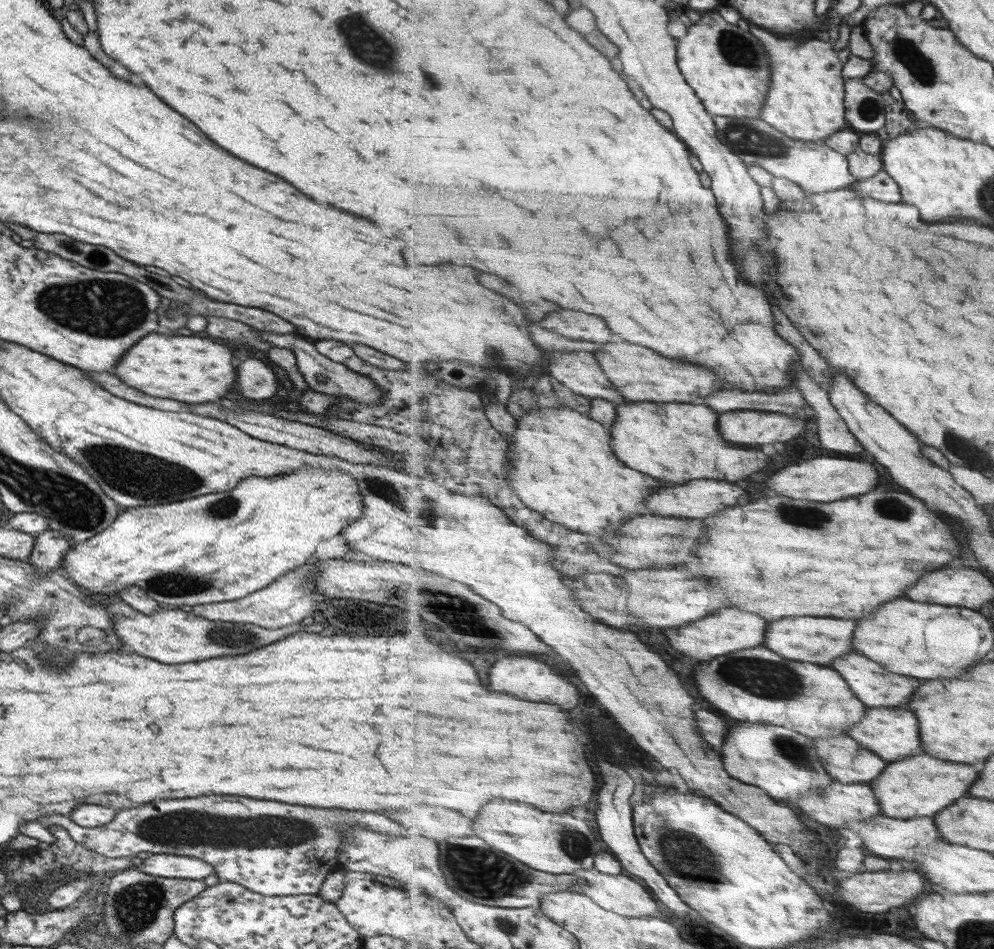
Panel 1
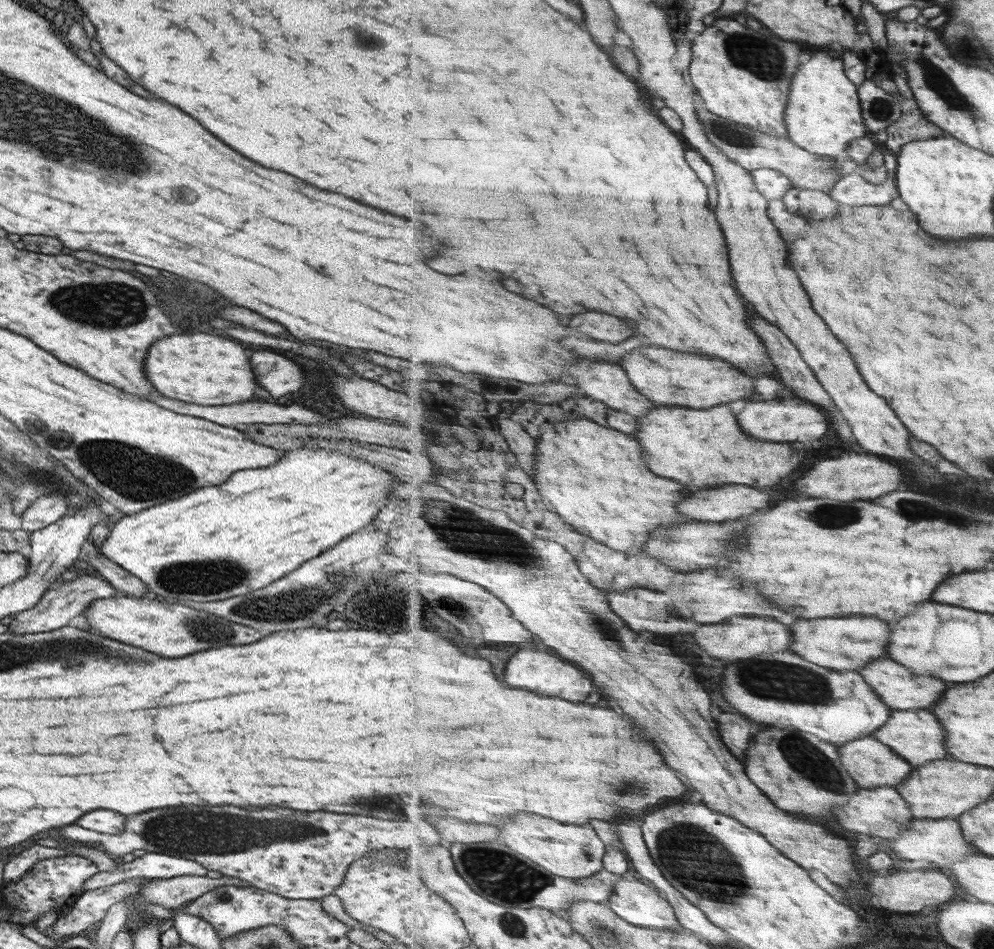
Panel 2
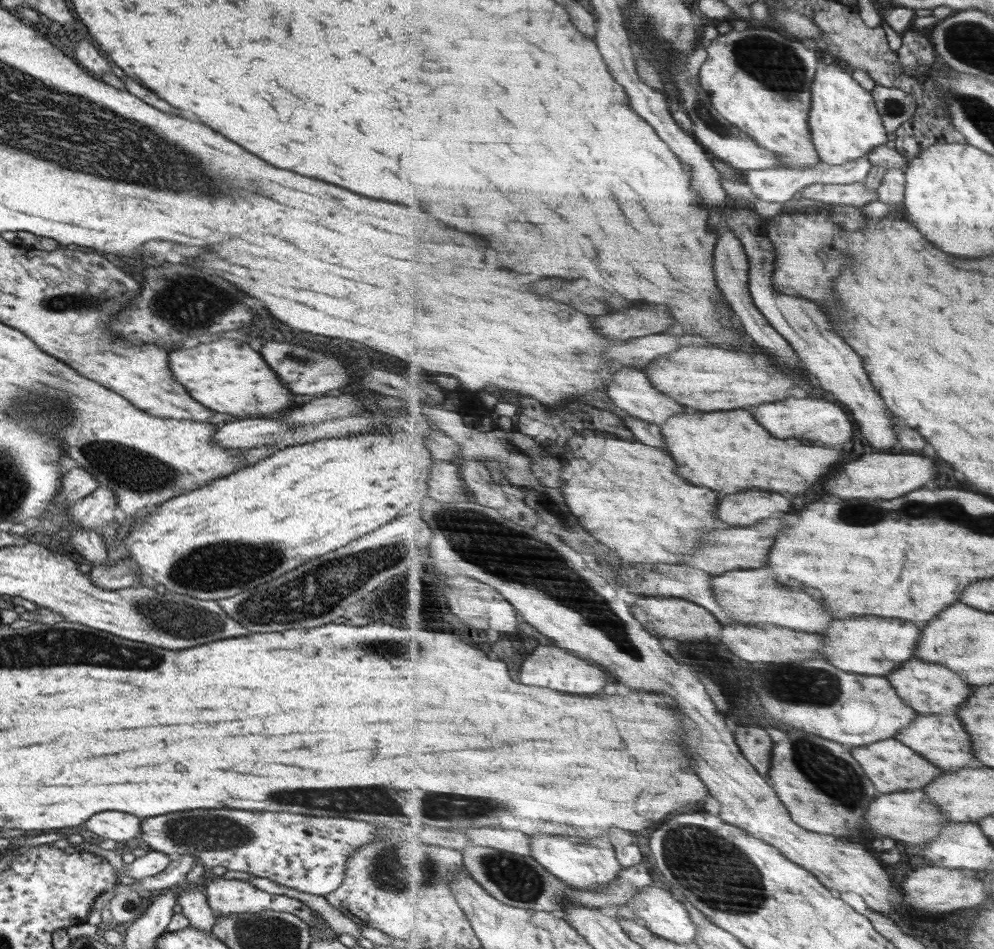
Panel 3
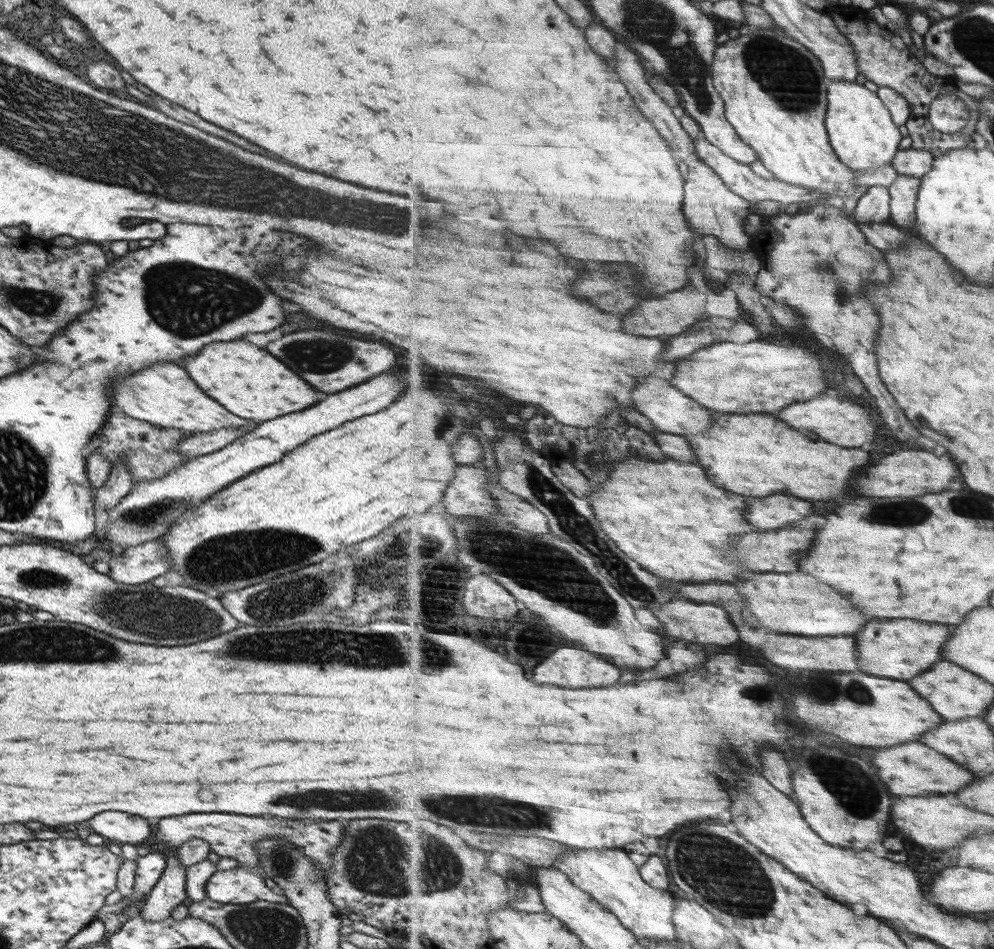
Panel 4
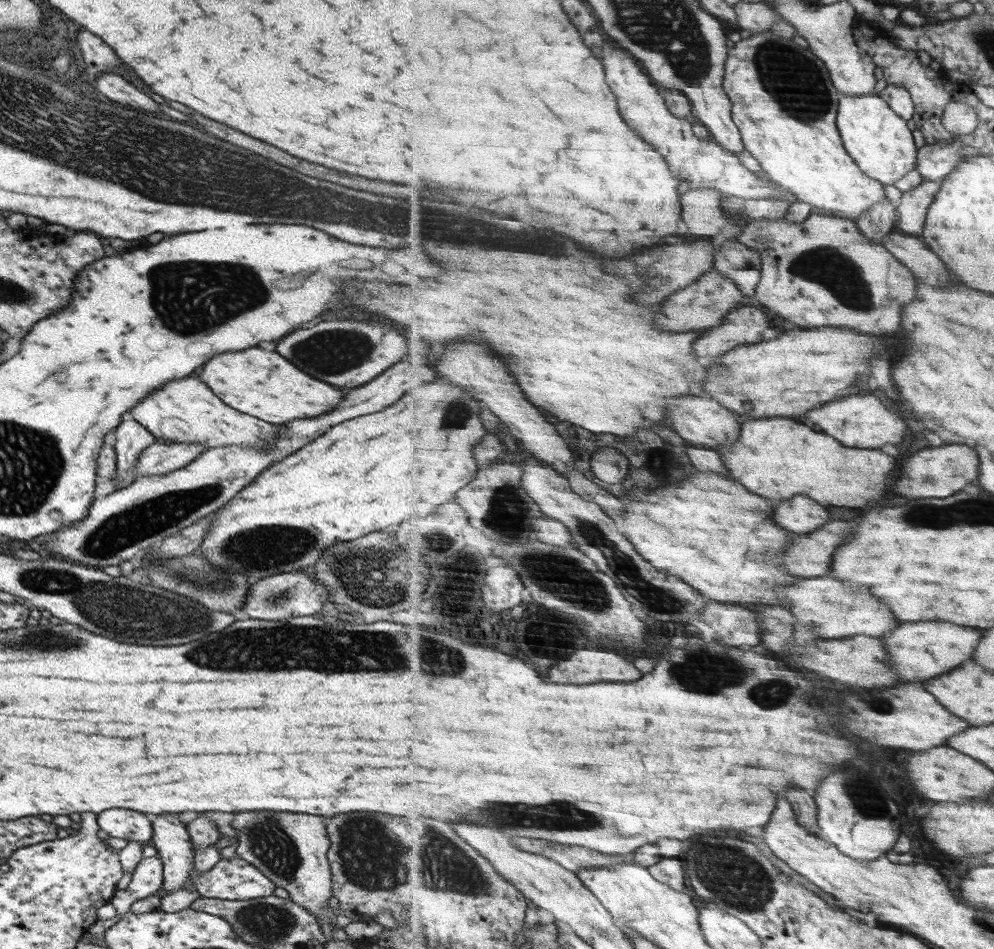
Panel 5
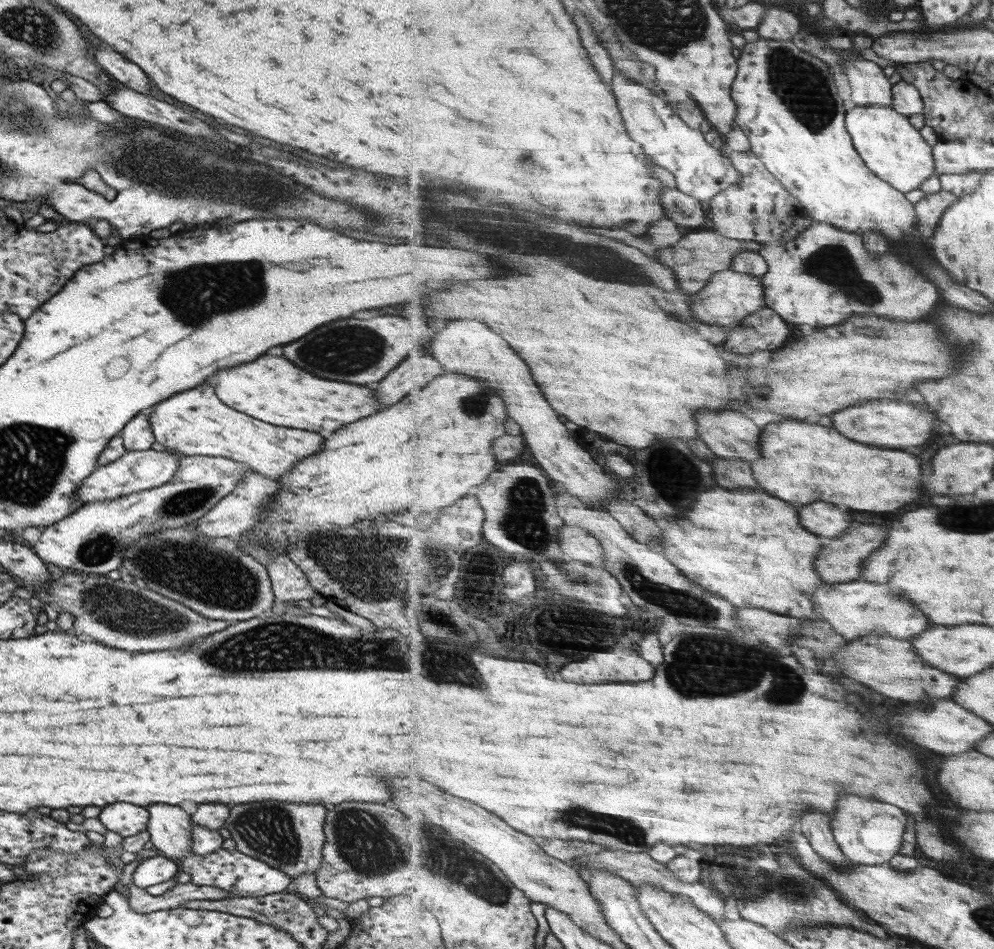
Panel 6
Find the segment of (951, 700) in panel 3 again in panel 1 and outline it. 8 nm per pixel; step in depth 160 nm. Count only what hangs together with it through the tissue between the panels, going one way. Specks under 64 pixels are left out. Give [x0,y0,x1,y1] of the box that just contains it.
[833,654,921,708]

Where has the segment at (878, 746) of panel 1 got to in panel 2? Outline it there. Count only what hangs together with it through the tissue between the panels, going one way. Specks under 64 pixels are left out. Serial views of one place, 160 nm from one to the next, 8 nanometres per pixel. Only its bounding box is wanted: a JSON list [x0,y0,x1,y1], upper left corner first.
[873,709,951,767]

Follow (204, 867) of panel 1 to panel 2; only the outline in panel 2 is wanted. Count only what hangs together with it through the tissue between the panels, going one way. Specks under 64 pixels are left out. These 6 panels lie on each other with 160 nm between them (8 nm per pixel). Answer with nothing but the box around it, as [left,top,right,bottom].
[81,853,205,892]

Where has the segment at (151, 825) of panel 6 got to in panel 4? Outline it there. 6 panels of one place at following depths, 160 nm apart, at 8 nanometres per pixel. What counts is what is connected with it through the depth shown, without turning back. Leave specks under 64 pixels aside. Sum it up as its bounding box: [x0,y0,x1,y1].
[138,849,186,922]

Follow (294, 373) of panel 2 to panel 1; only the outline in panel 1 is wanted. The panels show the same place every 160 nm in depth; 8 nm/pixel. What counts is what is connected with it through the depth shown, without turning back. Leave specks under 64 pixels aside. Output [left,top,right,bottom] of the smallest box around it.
[235,358,277,400]

